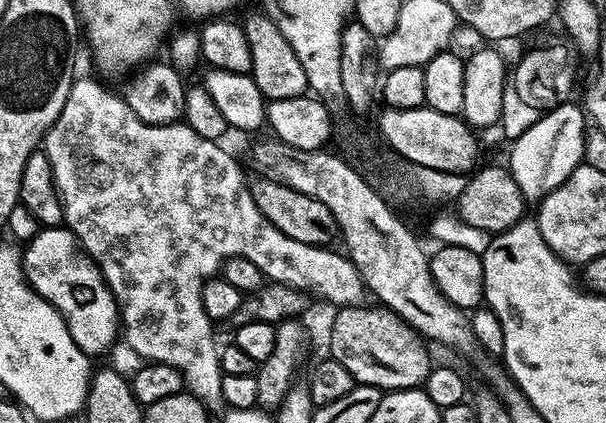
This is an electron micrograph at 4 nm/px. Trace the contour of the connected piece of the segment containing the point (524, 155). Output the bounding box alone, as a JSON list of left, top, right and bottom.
[506,101,586,200]

